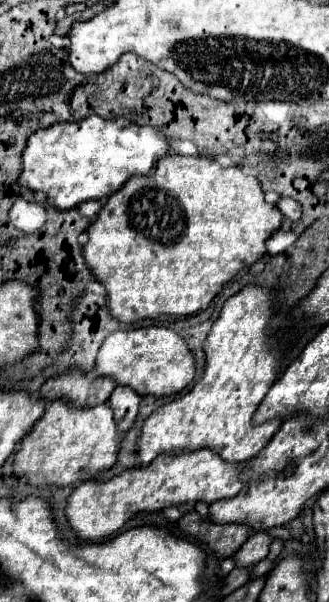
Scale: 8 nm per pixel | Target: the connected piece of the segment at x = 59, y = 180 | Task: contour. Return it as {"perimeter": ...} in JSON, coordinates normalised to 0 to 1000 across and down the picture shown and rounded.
{"perimeter":[[[267,193],[237,203],[182,203],[109,216],[73,246],[73,282],[55,302],[128,316],[176,349],[213,349],[249,336],[340,326],[395,292],[456,289],[474,269],[517,252],[498,219],[462,209],[419,209],[389,196],[316,199]]]}

